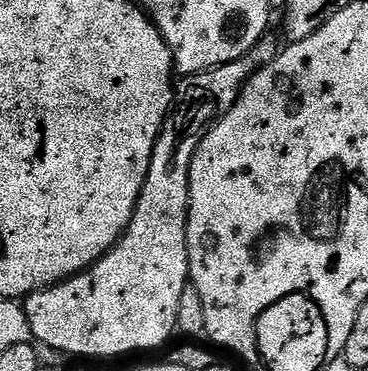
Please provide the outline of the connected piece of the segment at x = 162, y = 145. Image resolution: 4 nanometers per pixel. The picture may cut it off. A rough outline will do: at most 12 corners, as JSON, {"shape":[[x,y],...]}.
{"shape":[[278,57],[178,80],[125,233],[22,304],[31,338],[127,355],[176,330],[191,158]]}

